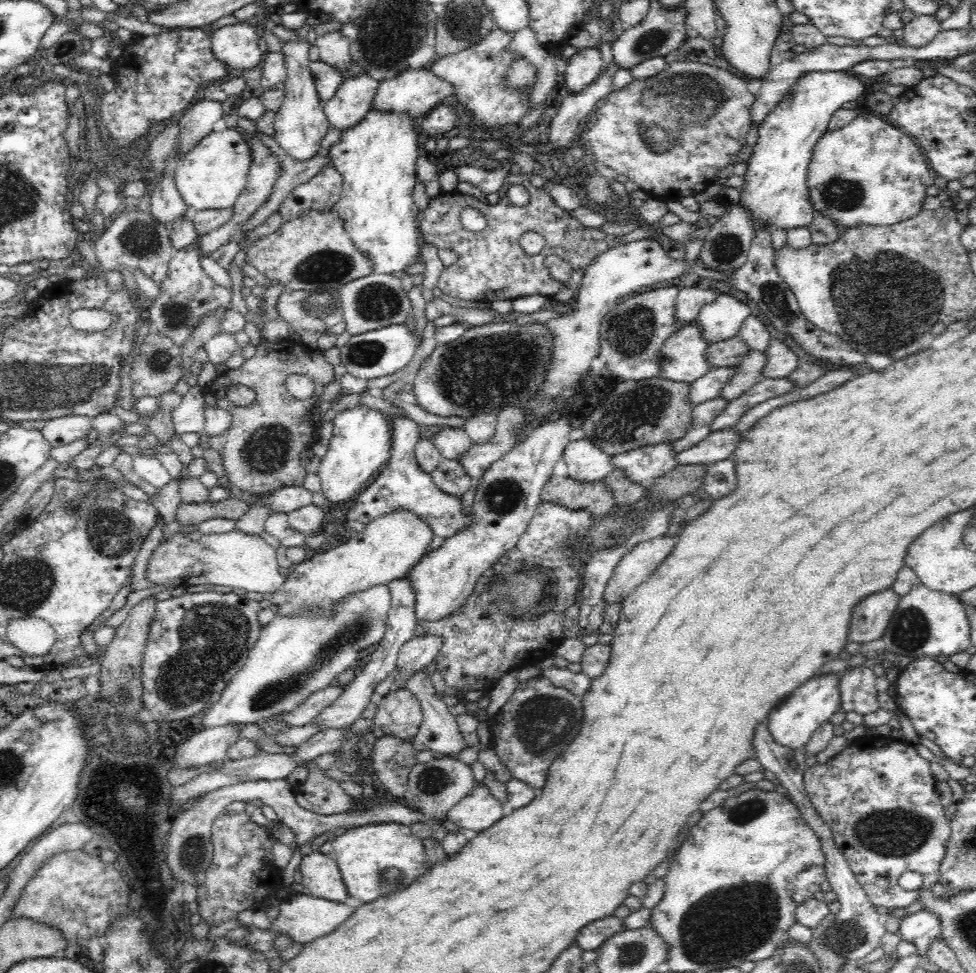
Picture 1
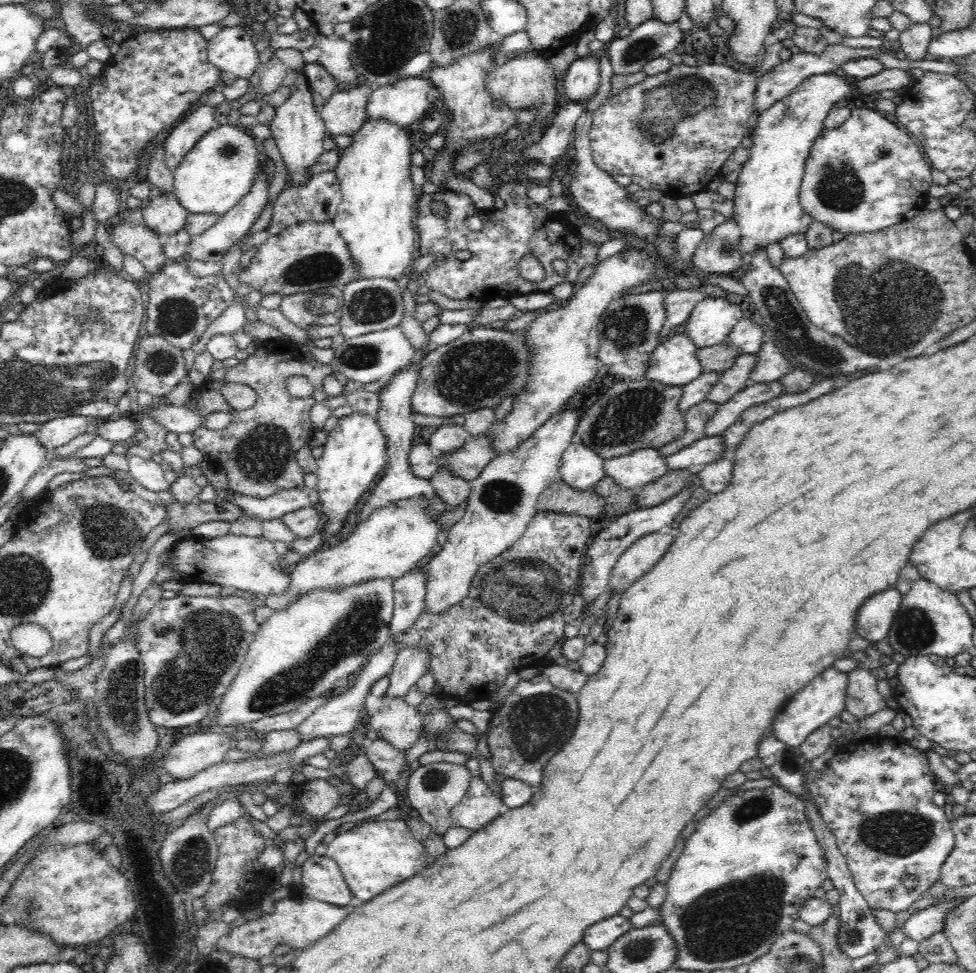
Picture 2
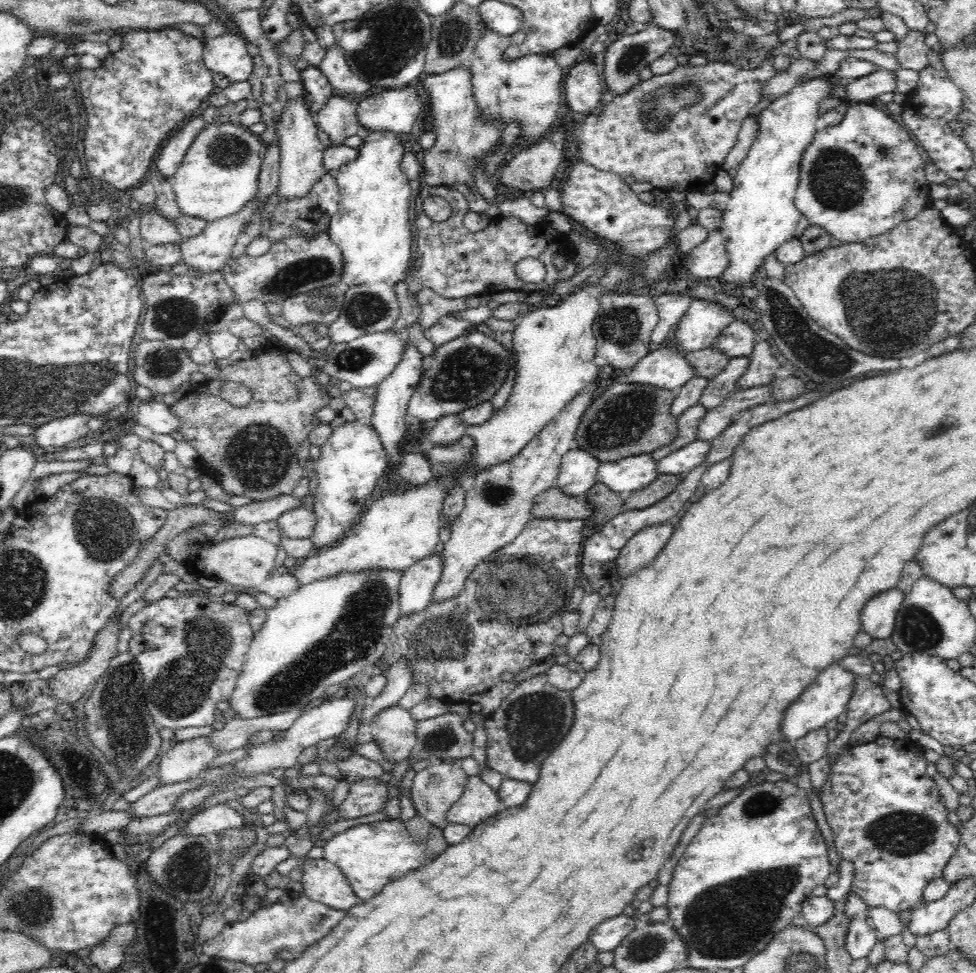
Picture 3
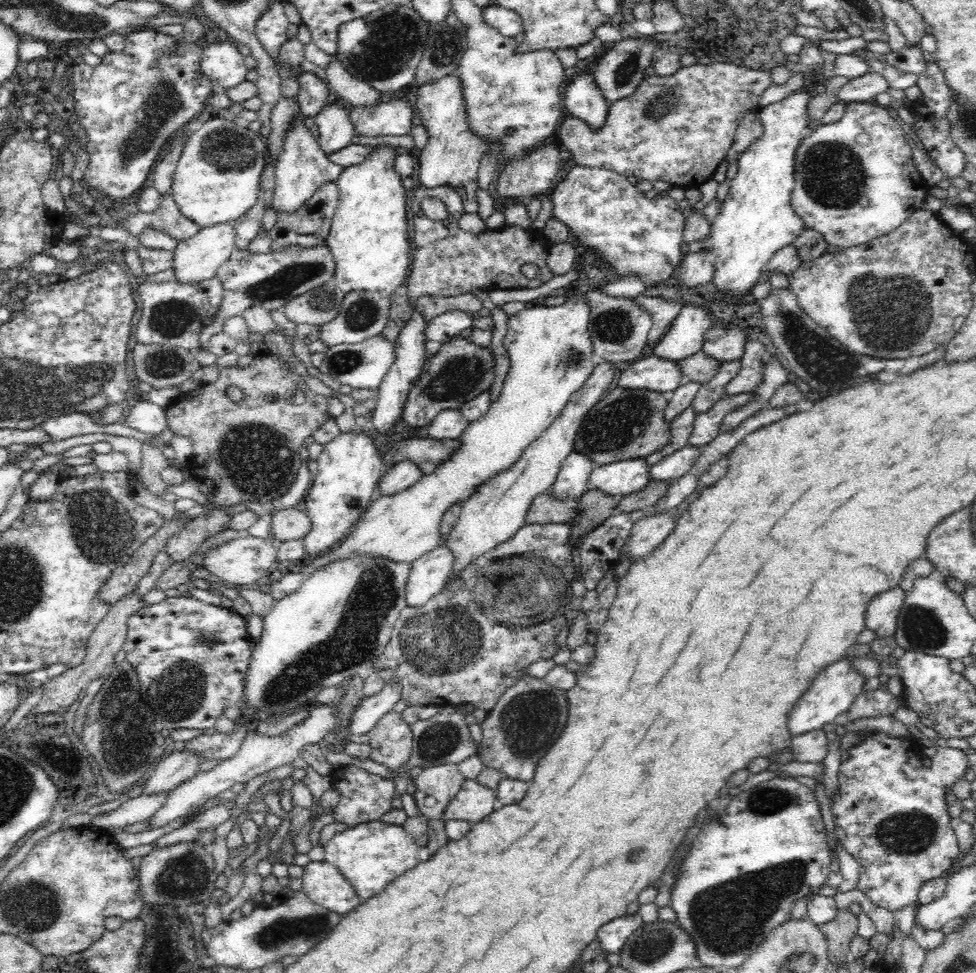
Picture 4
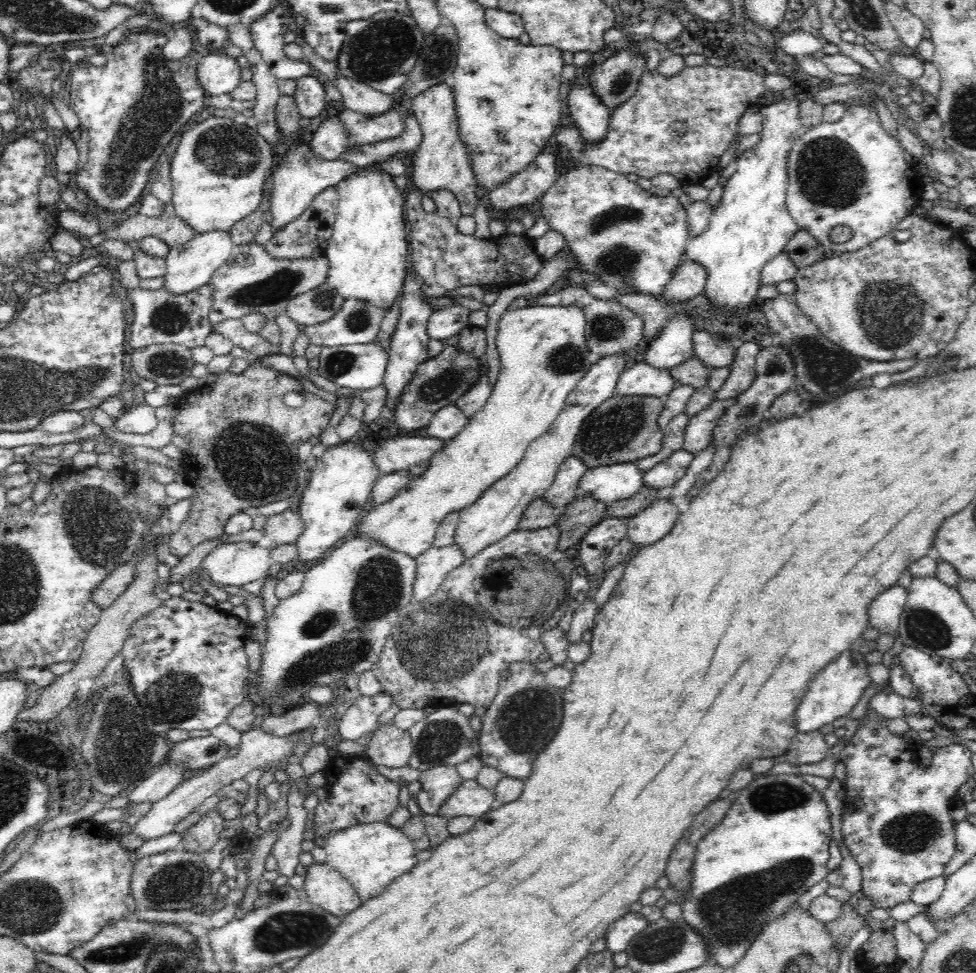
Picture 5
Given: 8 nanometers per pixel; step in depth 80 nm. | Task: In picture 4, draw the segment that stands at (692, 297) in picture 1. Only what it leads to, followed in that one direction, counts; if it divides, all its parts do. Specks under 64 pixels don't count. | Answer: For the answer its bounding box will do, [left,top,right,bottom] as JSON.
[635,294,684,349]

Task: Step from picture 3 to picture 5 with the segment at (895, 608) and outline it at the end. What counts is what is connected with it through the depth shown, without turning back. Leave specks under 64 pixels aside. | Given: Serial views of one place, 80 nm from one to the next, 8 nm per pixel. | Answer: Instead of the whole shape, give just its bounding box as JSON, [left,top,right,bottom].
[869,585,907,635]

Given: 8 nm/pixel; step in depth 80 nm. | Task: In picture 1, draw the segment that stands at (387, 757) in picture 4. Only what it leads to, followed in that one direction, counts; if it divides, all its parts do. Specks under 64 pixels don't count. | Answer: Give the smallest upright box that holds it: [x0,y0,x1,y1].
[372,688,423,742]

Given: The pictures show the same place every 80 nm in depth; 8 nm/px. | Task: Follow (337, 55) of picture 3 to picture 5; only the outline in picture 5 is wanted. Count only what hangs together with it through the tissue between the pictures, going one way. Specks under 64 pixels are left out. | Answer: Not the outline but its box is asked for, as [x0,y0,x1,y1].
[333,70,394,116]

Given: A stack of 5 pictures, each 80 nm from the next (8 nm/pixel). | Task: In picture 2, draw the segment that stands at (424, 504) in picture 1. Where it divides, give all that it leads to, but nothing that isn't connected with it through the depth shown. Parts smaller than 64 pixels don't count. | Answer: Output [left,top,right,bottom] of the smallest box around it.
[356,360,447,524]

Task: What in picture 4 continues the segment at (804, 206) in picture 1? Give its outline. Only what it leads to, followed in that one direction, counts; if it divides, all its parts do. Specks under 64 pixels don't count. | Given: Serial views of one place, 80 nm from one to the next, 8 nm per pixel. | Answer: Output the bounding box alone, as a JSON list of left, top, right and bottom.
[685,86,813,298]

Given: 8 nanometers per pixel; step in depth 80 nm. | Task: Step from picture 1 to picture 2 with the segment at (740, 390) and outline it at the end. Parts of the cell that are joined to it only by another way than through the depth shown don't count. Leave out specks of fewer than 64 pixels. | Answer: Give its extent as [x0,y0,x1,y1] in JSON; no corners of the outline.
[706,354,757,403]

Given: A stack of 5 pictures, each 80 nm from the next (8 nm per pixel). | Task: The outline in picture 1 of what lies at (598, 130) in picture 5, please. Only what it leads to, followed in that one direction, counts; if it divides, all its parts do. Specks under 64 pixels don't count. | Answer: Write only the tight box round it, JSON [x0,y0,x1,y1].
[560,47,602,95]

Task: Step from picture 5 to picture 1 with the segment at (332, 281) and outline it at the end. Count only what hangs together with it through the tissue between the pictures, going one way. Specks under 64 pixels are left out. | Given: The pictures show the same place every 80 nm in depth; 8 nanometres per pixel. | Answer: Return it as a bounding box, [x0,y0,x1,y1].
[329,107,424,276]

